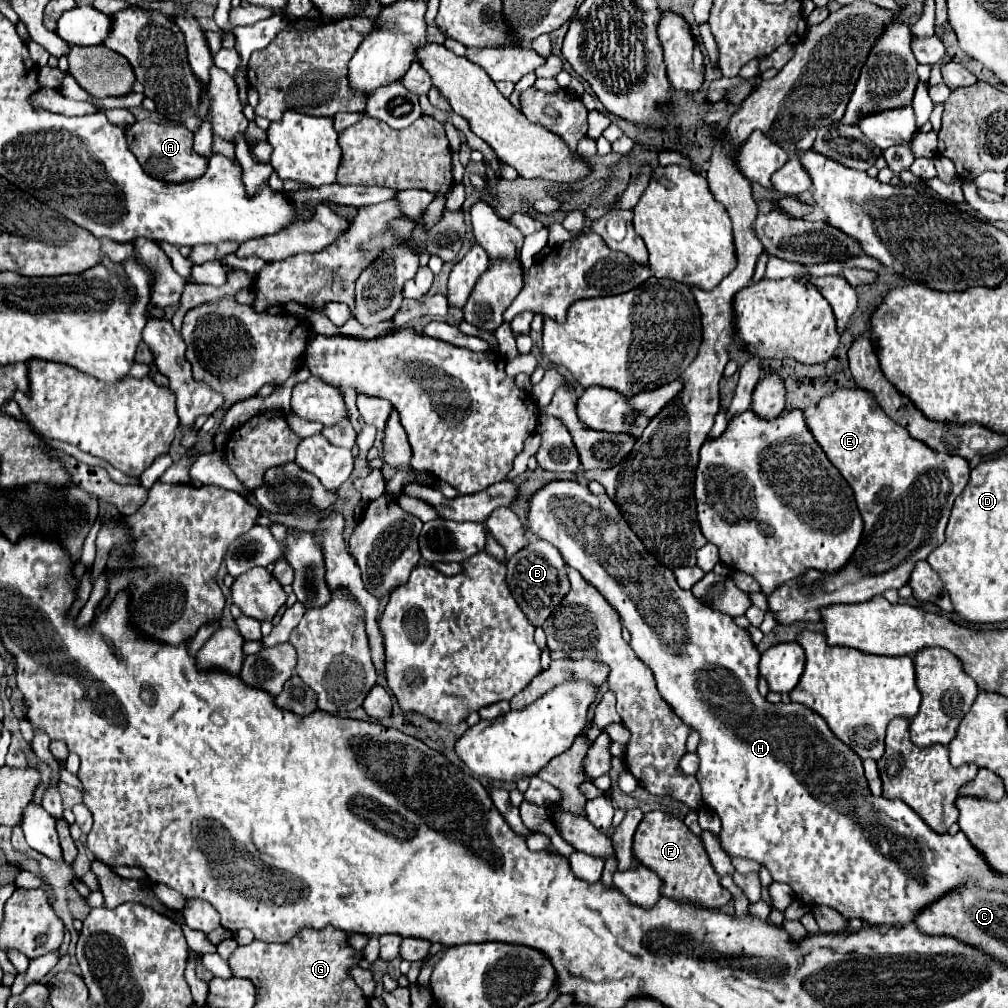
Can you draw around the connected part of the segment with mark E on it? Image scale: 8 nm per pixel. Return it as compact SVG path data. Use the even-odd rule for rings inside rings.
M837 389L833 395L823 397L815 413L807 419L807 427L825 451L827 459L851 485L865 529L861 545L857 547L851 563L847 563L845 571L835 575L807 571L799 579L791 579L791 583L783 583L777 591L771 593L767 599L769 611L781 625L791 625L795 621L819 621L819 609L825 605L863 603L887 589L901 589L907 585L915 563L927 559L929 553L945 541L945 527L953 509L953 501L969 481L969 463L963 457L935 455L935 451L927 451L923 443L911 439L907 429L891 421L863 389Z

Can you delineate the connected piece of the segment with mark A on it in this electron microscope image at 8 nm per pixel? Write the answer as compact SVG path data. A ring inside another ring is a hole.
M145 119L145 121L135 121L131 127L127 127L125 137L131 153L137 157L143 171L153 179L167 181L167 183L185 183L185 181L199 179L207 169L207 159L199 159L199 155L195 155L191 147L193 133L187 127L181 125L165 127Z

